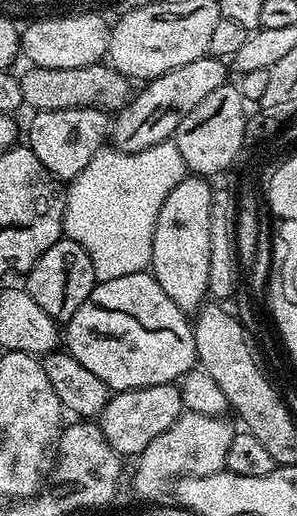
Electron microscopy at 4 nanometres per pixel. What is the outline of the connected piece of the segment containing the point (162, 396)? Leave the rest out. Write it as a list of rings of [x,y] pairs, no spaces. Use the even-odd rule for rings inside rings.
[[[175,383],[159,384],[109,395],[108,405],[100,412],[98,423],[112,449],[121,457],[136,458],[147,448],[153,447],[184,411],[179,387]]]

